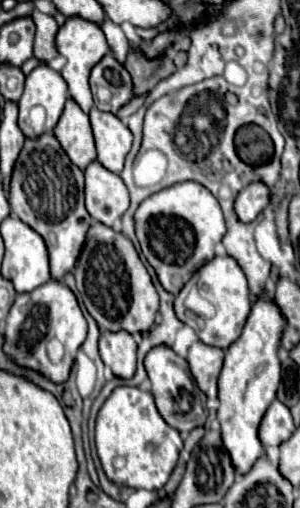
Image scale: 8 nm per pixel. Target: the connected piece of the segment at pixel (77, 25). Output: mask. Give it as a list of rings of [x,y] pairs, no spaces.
[[[69,18],[65,22],[65,26],[59,28],[59,34],[57,34],[57,50],[59,50],[61,56],[67,58],[67,64],[61,70],[61,76],[63,76],[63,80],[69,86],[71,98],[81,106],[83,112],[89,112],[91,106],[93,106],[93,98],[91,98],[87,74],[91,72],[91,66],[95,66],[95,62],[99,62],[99,58],[103,58],[103,54],[109,52],[109,46],[105,42],[105,34],[93,22],[87,22],[87,20],[81,20],[81,18]]]

